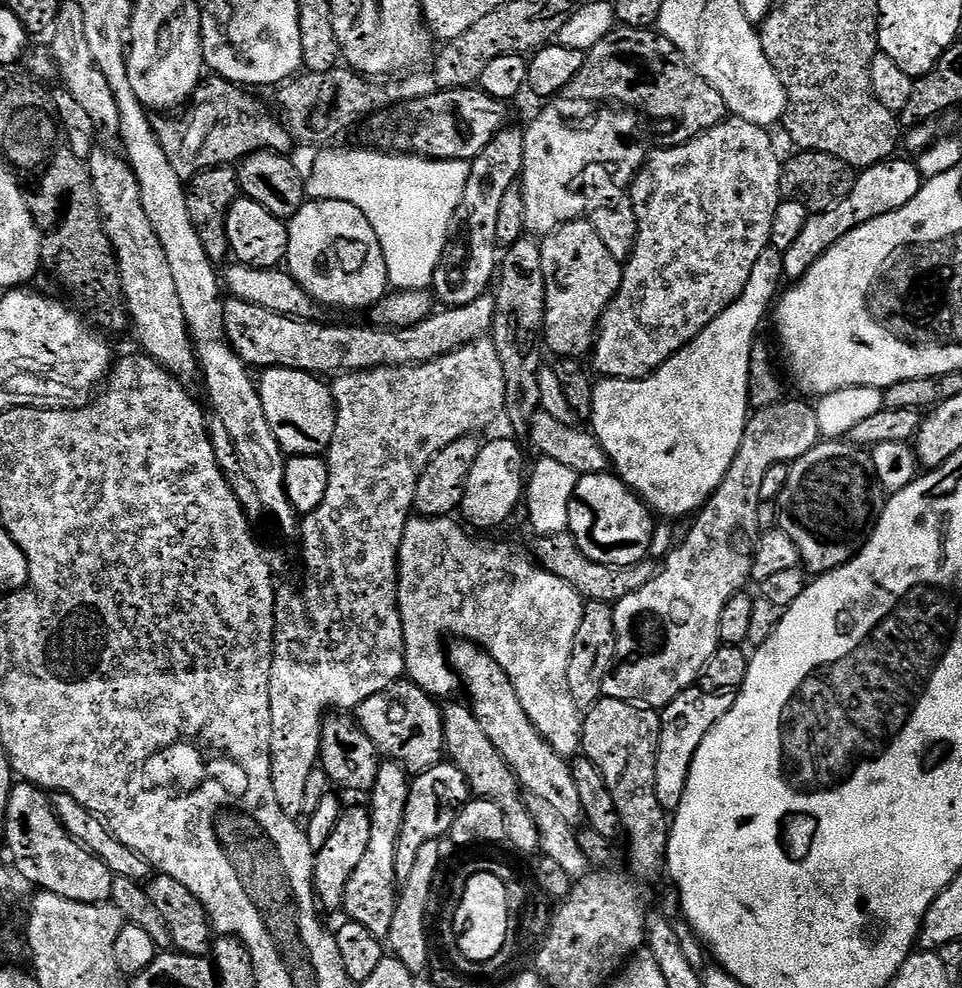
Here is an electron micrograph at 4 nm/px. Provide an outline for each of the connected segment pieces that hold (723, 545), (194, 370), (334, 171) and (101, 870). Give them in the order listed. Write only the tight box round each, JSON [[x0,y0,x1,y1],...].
[[602,398,821,710],[86,146,200,382],[304,146,470,292],[2,782,112,904]]

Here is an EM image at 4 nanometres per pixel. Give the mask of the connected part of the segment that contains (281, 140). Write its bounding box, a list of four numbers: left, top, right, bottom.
[152,74,293,182]

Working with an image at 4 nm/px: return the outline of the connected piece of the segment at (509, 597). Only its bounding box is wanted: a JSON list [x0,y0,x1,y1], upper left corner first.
[396,516,586,758]

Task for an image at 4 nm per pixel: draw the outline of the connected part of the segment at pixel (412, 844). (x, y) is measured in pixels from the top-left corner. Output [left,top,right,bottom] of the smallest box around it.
[394,762,470,881]

